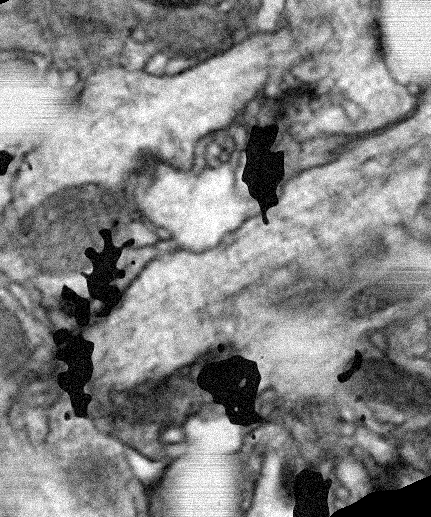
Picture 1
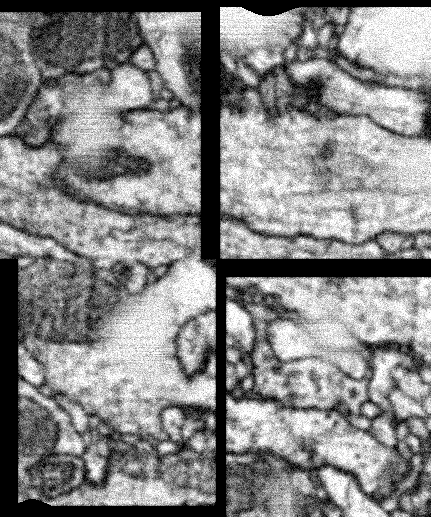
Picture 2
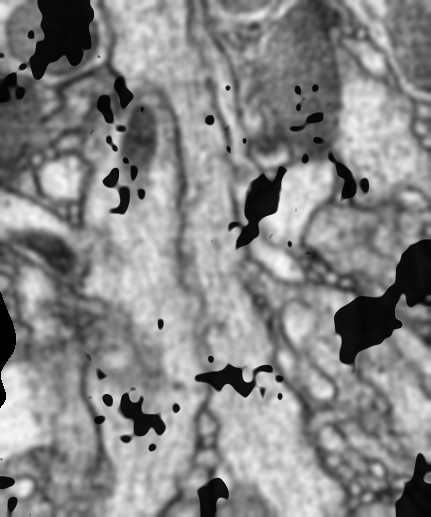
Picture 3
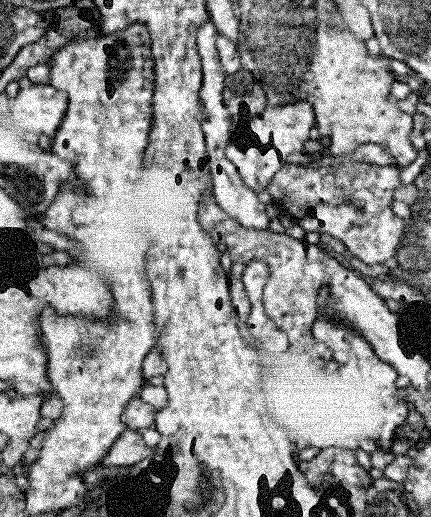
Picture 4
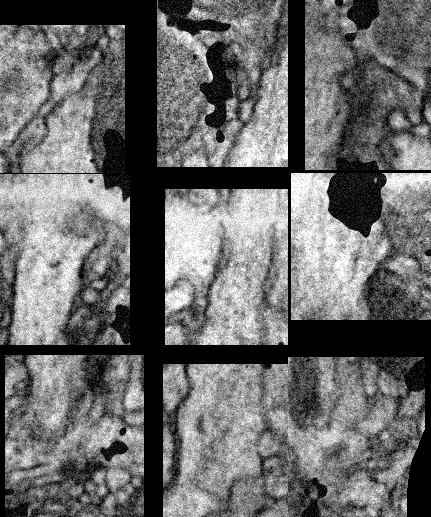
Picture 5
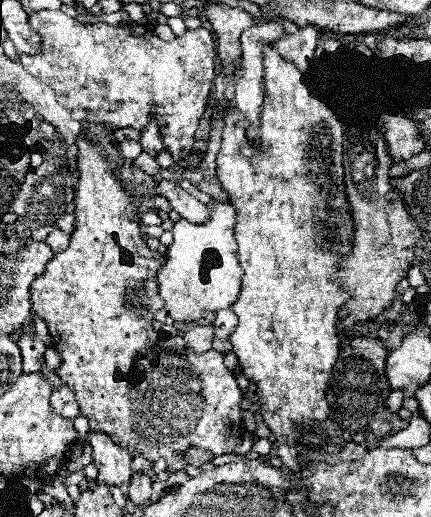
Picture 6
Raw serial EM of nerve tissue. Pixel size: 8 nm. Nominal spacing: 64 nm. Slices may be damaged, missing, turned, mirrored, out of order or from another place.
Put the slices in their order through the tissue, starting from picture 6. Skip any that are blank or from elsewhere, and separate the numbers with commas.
6, 1, 5, 2, 3, 4

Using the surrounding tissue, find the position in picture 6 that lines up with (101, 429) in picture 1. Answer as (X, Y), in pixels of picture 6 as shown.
(356, 457)

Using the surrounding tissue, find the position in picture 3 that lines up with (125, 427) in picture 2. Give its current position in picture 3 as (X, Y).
(423, 155)

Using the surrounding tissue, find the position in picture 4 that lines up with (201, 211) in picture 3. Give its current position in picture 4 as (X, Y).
(171, 152)

